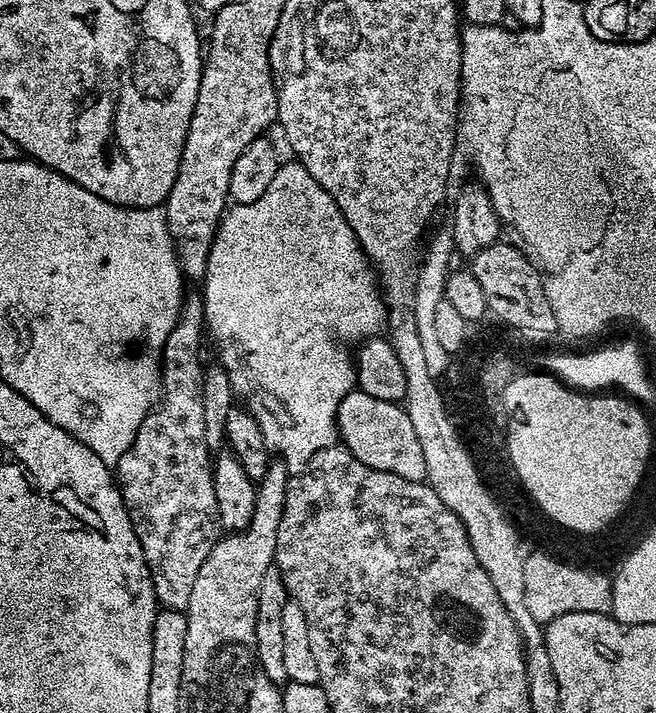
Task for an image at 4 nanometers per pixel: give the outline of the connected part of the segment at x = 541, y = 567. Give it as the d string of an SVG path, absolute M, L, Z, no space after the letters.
M532 556L524 559L525 603L529 613L541 626L547 625L556 617L568 613L598 613L610 606L608 582L602 576L576 572L566 566L550 562L546 556Z

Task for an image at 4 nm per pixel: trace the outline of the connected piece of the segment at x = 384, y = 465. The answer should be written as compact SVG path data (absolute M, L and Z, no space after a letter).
M353 390L342 400L342 406L338 408L336 430L344 447L350 450L350 454L354 454L354 458L358 458L358 462L366 462L366 466L374 466L374 470L386 470L390 474L398 474L398 478L410 478L410 482L427 481L426 458L422 455L418 433L414 431L410 418L399 403L382 398L370 398L370 394Z

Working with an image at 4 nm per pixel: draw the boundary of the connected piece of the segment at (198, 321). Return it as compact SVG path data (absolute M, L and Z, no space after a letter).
M189 295L181 307L176 325L172 327L172 333L164 343L159 401L142 426L138 426L138 434L134 434L130 450L126 450L126 454L122 454L120 461L114 465L116 487L120 489L120 497L124 499L134 534L142 546L157 605L175 612L187 609L194 578L198 578L198 570L202 562L206 562L206 554L210 554L216 545L220 522L212 481L214 458L206 446L206 421L202 410L205 365L200 364L200 339L203 341L205 336L204 301L199 295Z

